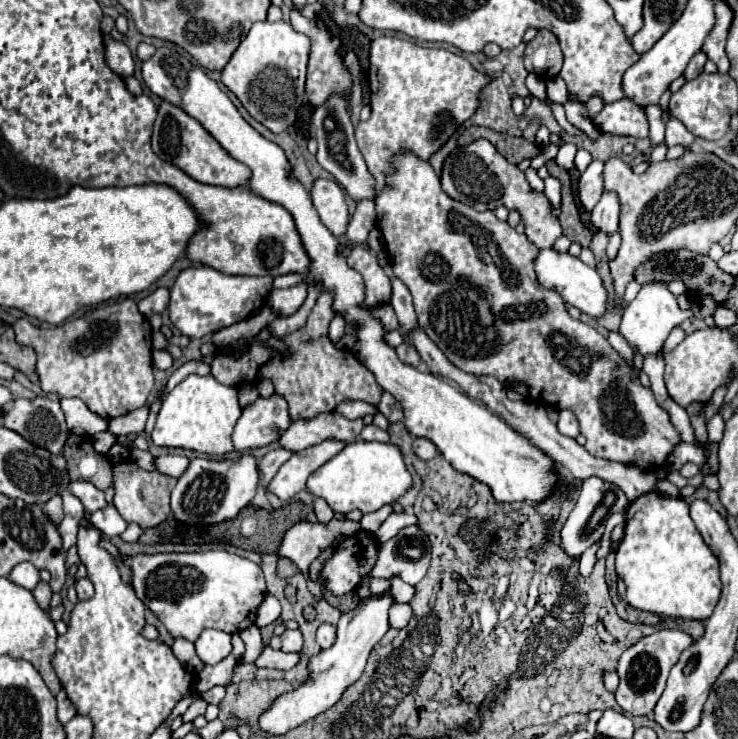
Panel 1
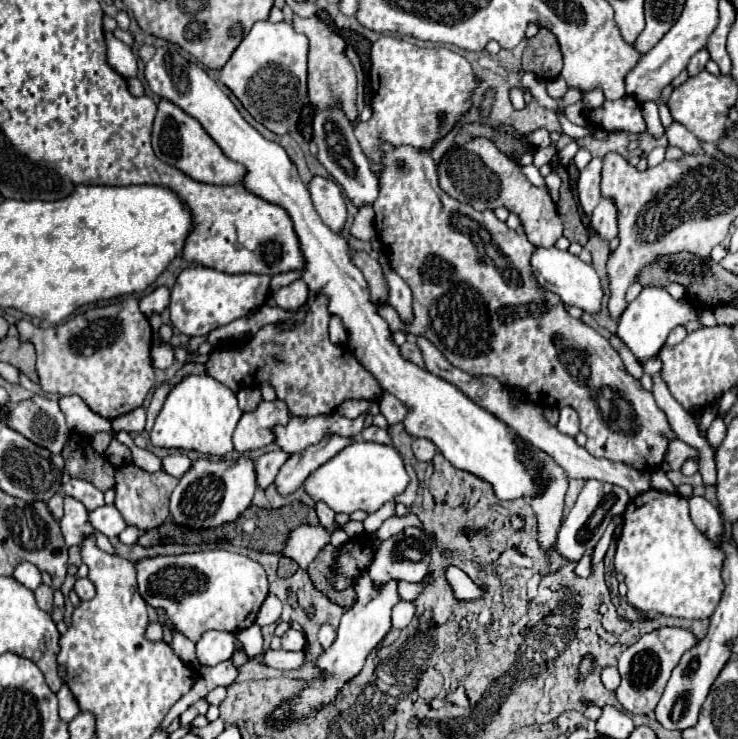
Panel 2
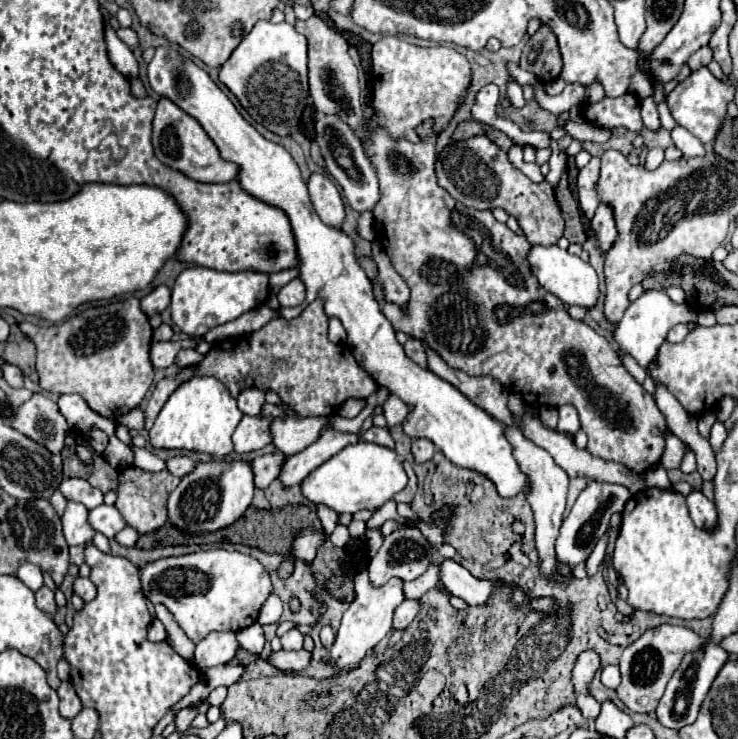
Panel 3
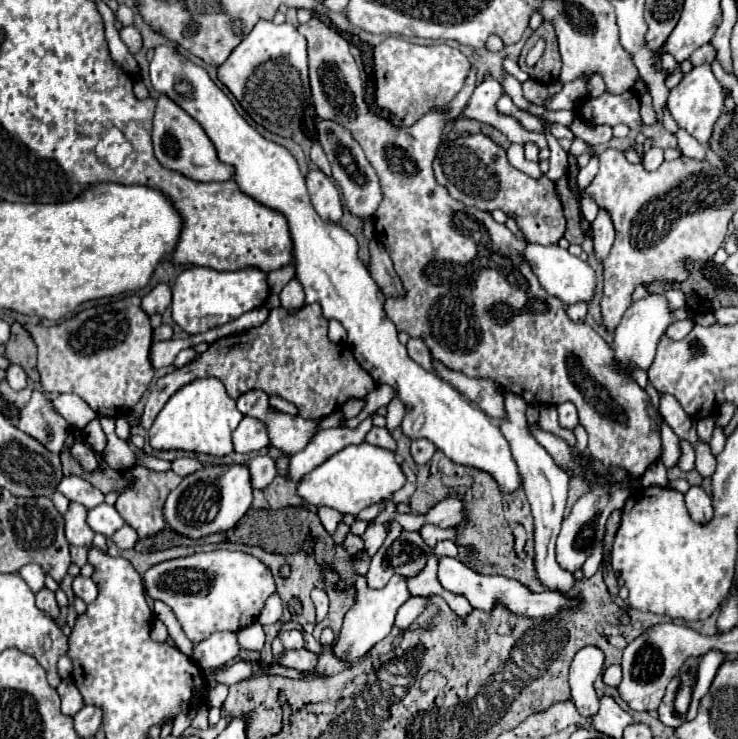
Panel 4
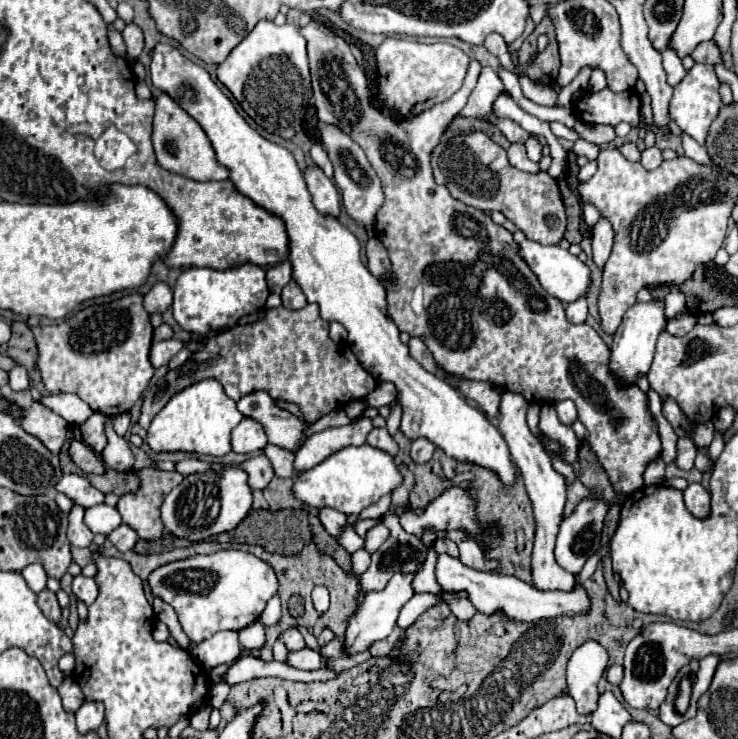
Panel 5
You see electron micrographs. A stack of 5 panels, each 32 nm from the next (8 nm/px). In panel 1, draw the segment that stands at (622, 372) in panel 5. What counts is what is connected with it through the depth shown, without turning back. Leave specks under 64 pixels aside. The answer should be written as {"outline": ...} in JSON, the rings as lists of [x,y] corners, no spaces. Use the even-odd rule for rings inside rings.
{"outline":[[[648,282],[642,286],[642,290],[636,294],[636,298],[626,306],[620,334],[626,338],[630,346],[634,346],[640,354],[656,354],[662,348],[662,342],[670,334],[674,326],[684,322],[686,318],[692,318],[690,310],[680,310],[676,304],[676,296],[668,290],[664,282]]]}

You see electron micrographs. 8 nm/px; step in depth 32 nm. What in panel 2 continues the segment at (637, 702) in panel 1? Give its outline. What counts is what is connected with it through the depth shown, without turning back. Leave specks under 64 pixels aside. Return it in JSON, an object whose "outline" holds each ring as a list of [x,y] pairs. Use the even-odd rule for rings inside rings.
{"outline":[[[666,626],[666,628],[654,630],[650,634],[644,634],[636,644],[626,648],[618,662],[618,672],[622,676],[622,682],[616,690],[616,698],[622,704],[622,708],[632,714],[650,714],[656,708],[656,704],[664,692],[670,672],[680,662],[680,656],[686,650],[690,650],[696,642],[698,640],[694,638],[692,632]]]}

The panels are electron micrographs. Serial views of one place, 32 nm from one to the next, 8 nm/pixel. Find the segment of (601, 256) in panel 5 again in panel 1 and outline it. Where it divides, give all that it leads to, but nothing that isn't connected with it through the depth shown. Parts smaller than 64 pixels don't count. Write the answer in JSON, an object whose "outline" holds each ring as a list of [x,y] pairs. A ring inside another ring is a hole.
{"outline":[[[604,192],[598,204],[592,208],[592,224],[608,234],[614,234],[618,230],[618,214],[620,204],[616,192]]]}

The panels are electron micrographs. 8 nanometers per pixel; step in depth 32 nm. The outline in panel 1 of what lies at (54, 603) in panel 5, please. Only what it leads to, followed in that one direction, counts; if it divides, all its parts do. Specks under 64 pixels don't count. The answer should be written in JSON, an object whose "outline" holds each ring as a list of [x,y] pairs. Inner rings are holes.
{"outline":[[[40,580],[40,582],[38,582],[38,586],[32,590],[32,594],[34,594],[34,600],[38,602],[38,606],[40,606],[42,610],[48,610],[52,590],[50,590],[50,586],[48,586],[44,580]]]}

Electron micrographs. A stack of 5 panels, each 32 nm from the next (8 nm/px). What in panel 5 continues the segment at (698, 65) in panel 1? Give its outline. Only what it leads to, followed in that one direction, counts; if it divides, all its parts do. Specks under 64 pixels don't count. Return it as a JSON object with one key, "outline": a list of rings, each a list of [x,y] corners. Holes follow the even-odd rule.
{"outline":[[[710,40],[710,42],[702,42],[694,52],[692,52],[692,58],[694,58],[694,62],[698,64],[698,62],[706,62],[706,64],[718,64],[718,62],[722,62],[720,60],[720,50],[718,50],[718,46]]]}

